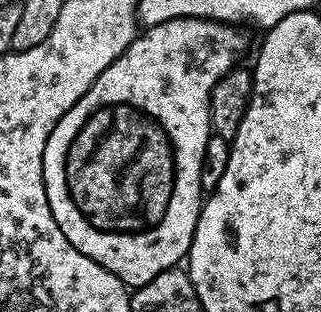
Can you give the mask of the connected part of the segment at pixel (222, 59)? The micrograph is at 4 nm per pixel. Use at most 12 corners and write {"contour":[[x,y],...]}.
{"contour":[[240,25],[142,29],[43,152],[63,236],[130,288],[188,255]]}

